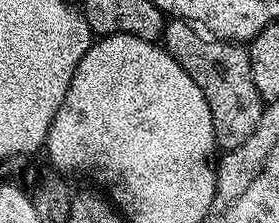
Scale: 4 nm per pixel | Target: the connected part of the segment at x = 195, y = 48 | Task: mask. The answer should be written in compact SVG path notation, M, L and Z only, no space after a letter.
M180 18L170 19L166 23L163 47L166 52L171 54L171 58L175 58L175 62L179 62L179 66L183 66L183 70L187 70L187 74L191 74L191 82L195 82L195 86L199 86L199 90L203 90L203 98L207 98L207 102L211 106L211 122L215 126L218 149L234 148L246 141L251 135L251 130L255 130L263 107L261 95L255 86L248 47L241 42L210 38L198 31L190 21Z

